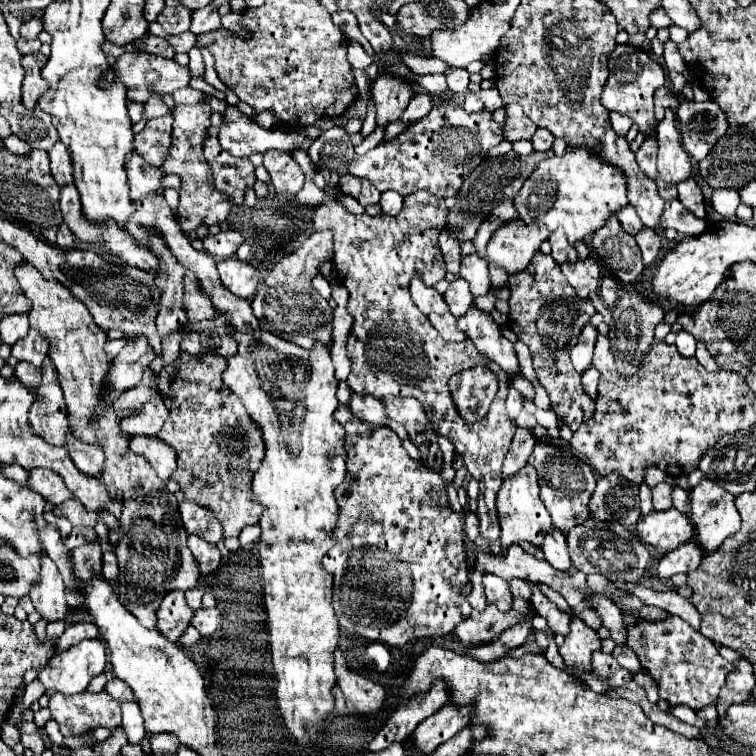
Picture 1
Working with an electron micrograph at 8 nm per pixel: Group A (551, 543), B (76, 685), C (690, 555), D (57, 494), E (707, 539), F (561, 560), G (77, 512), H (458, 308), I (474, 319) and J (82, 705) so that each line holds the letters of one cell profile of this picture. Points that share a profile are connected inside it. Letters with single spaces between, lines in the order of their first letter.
A F
B
C
D
E
G
H
I
J

